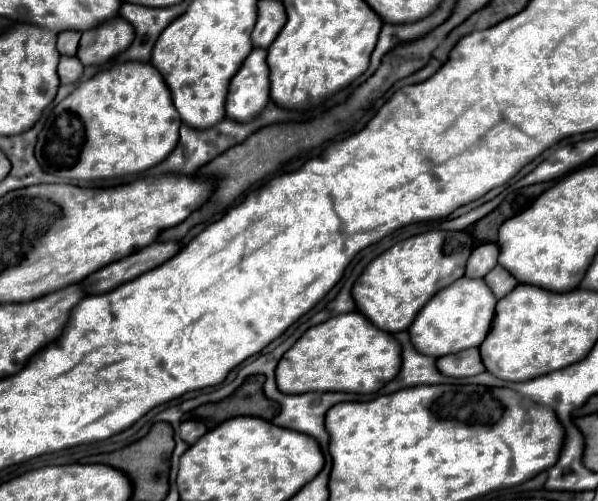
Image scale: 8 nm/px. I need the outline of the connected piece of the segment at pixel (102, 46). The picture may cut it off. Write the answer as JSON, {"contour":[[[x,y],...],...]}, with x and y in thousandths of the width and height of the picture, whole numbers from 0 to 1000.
{"contour":[[[191,34],[161,58],[137,66],[127,114],[140,130],[167,130],[204,106],[224,78],[224,58],[204,34]]]}

